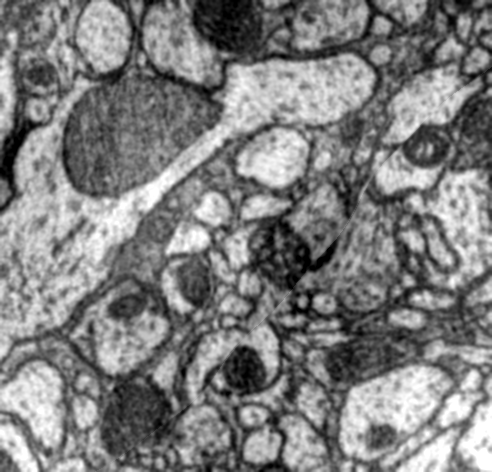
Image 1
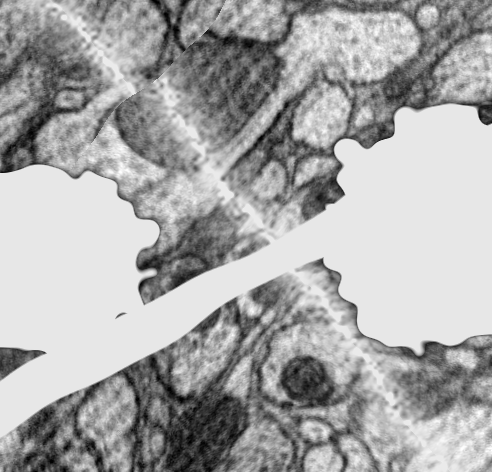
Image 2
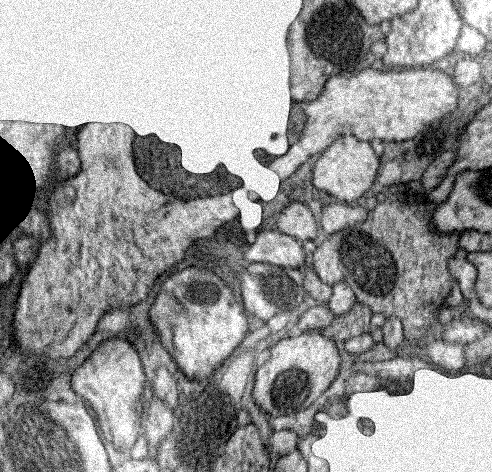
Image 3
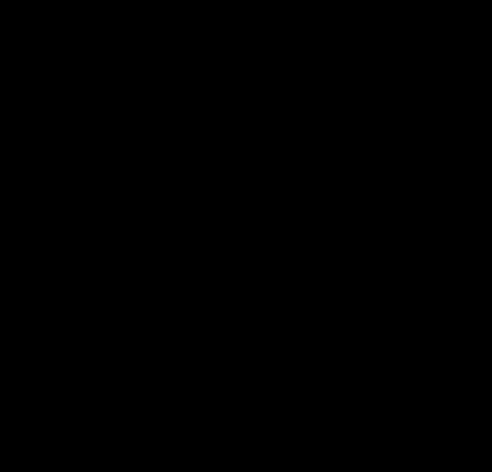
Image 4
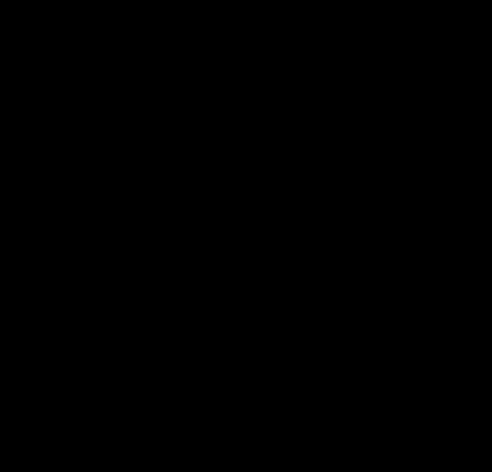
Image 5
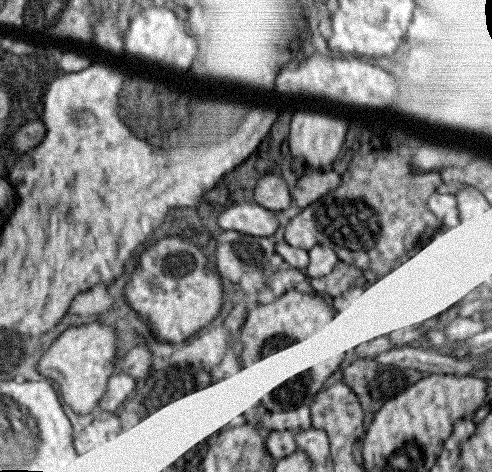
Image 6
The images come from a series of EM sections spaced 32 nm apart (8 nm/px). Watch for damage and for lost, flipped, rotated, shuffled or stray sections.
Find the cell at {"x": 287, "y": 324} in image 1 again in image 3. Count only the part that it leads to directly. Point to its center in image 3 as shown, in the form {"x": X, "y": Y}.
{"x": 360, "y": 345}

